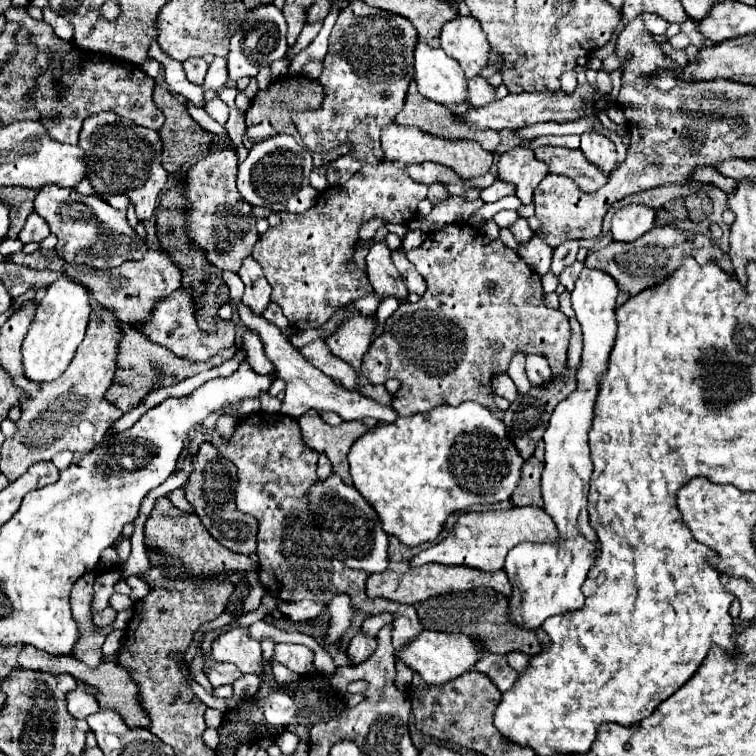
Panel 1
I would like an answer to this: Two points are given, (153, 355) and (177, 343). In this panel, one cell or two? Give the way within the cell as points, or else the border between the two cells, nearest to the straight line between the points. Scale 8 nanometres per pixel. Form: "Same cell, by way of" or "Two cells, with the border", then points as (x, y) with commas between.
Two cells, with the border (134, 326), (135, 330), (146, 335), (147, 340), (168, 348), (173, 354), (181, 358), (192, 361), (208, 360), (220, 351), (235, 345)

